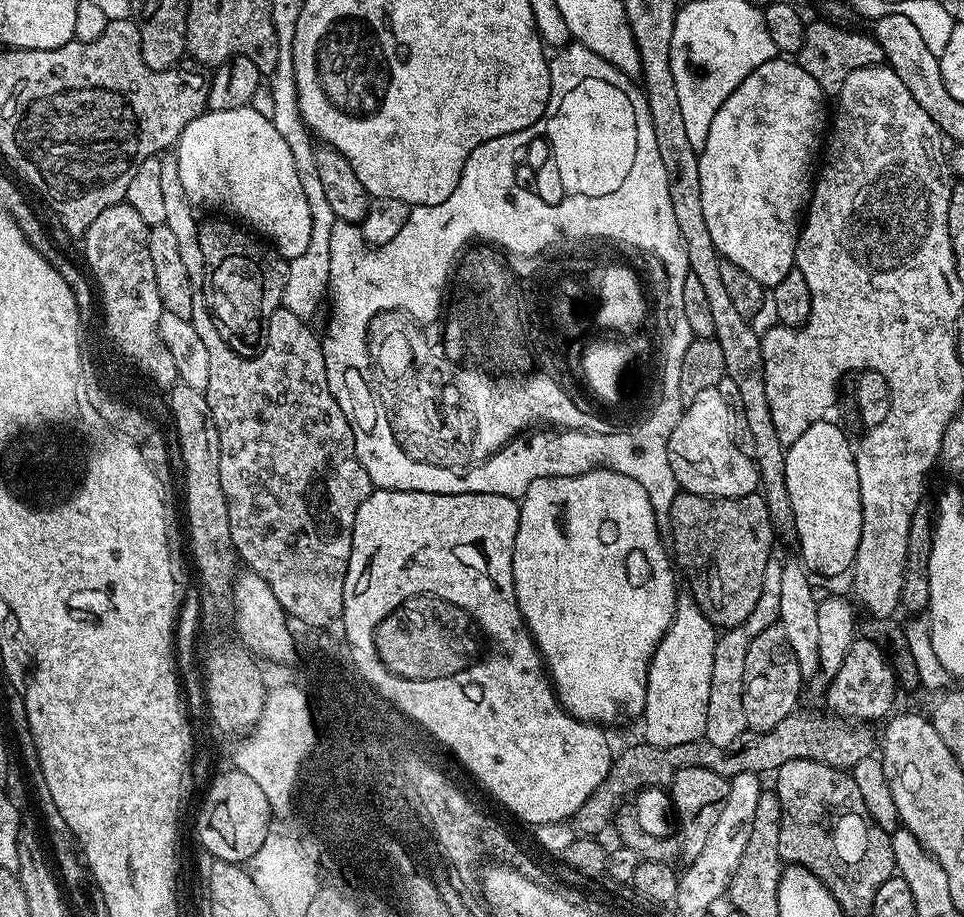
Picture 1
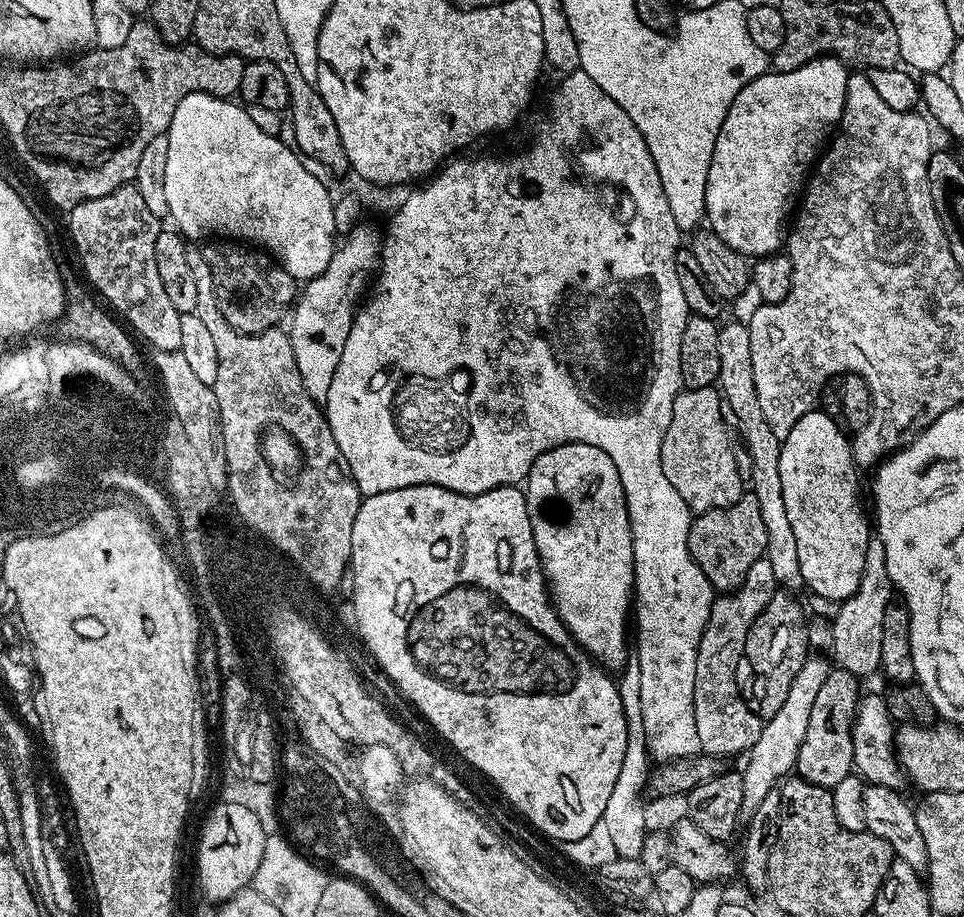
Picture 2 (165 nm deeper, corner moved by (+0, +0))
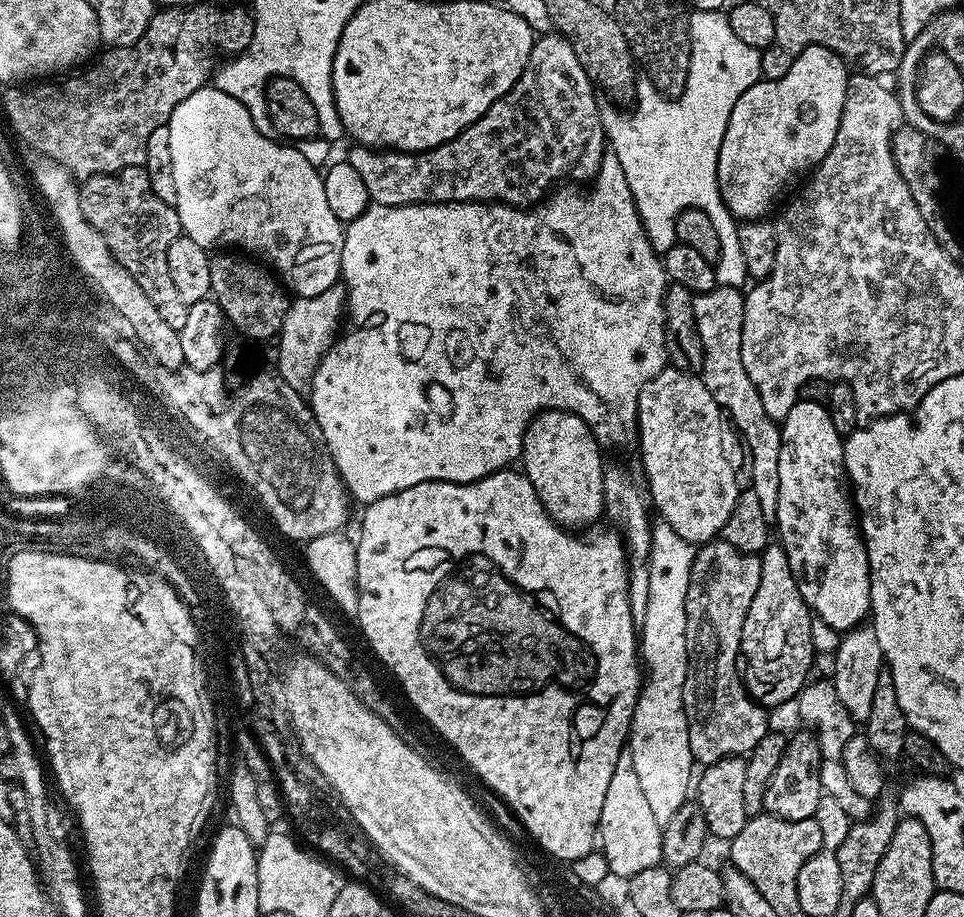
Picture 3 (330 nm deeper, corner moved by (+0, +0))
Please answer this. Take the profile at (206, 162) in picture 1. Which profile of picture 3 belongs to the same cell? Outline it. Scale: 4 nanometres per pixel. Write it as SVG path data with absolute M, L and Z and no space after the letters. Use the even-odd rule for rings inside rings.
M214 86L200 88L194 94L190 94L190 98L178 102L178 106L170 114L167 126L170 130L170 163L174 165L174 190L176 191L174 207L180 219L183 235L194 238L194 242L198 242L198 246L209 250L219 248L243 250L245 253L259 258L265 265L270 266L271 271L279 277L285 289L296 296L313 296L314 294L322 294L322 290L337 287L338 281L341 279L340 259L344 245L345 225L338 218L334 218L329 204L326 203L326 186L321 169L311 165L299 153L298 148L291 143L281 142L279 139L264 138L262 132L258 130L258 126L254 126L246 106L242 106L242 102L238 102L238 98L230 98L230 94L226 94Z

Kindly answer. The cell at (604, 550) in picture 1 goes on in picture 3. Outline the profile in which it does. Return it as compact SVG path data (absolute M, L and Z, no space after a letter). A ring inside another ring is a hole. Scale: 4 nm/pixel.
M549 408L536 415L524 435L522 471L528 477L530 486L538 494L544 509L557 524L568 530L580 530L583 524L592 524L604 516L604 470L606 460L600 457L602 445L582 418L573 412Z

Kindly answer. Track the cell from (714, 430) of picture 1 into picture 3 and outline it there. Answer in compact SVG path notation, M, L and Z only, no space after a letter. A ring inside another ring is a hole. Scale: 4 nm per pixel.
M666 366L654 378L646 382L638 398L638 445L644 455L644 476L646 490L651 503L659 515L667 521L683 540L694 546L717 539L723 533L726 522L736 505L738 495L735 486L735 467L728 461L728 452L724 449L726 437L722 434L719 420L722 410L714 402L710 390L706 390L699 375L683 372L680 368Z

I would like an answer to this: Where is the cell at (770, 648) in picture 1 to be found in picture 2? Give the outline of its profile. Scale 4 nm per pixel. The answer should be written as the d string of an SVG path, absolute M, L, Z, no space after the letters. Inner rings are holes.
M778 590L770 602L766 602L766 610L754 618L754 626L750 626L750 634L746 638L744 655L747 663L752 663L752 668L764 679L764 689L760 692L760 708L758 712L761 717L767 718L778 714L782 702L786 702L786 693L790 690L790 682L802 670L802 662L806 662L810 655L808 649L808 624L804 621L804 608L795 600L793 593L788 590Z

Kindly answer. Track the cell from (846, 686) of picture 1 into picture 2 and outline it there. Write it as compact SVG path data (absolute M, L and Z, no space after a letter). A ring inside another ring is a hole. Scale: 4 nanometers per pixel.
M836 666L829 671L822 691L810 706L810 722L806 725L806 738L798 749L795 775L813 783L814 786L834 789L842 778L853 775L854 742L852 727L856 721L856 709L860 706L861 681L842 667Z

